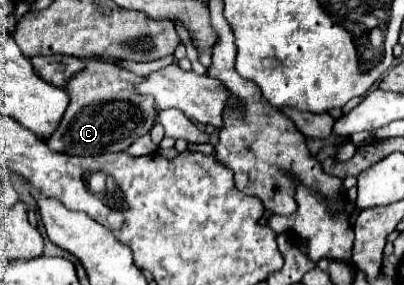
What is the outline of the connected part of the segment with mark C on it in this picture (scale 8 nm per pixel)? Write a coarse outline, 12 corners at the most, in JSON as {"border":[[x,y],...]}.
{"border":[[90,61],[46,143],[68,155],[128,149],[152,129],[144,77]]}

